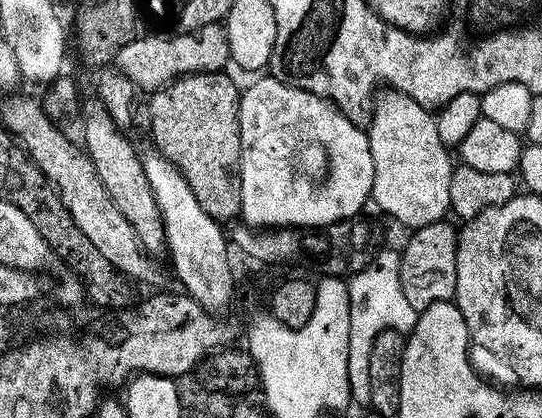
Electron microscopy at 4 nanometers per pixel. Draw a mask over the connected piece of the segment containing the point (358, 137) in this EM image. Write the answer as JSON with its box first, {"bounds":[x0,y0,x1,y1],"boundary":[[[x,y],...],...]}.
{"bounds":[238,74,374,230],"boundary":[[[269,74],[259,75],[255,80],[258,80],[255,84],[241,89],[238,98],[242,151],[241,219],[258,230],[314,230],[314,227],[322,230],[351,219],[353,212],[350,211],[356,208],[359,201],[371,199],[374,190],[374,163],[369,135],[323,96],[288,86]]]}

